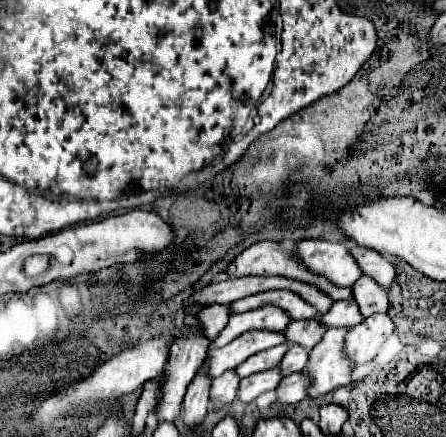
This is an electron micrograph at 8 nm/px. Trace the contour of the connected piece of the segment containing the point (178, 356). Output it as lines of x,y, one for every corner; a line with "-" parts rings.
202,335
178,339
170,349
170,359
166,363
162,381
160,381
160,399
154,409
156,421
174,421
180,415
180,405
196,371
202,367
208,355
208,343

